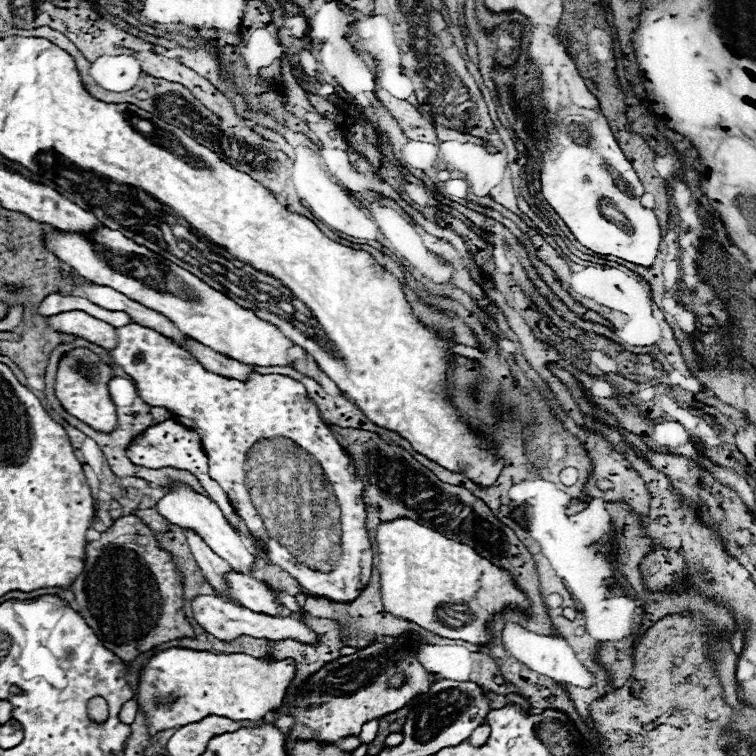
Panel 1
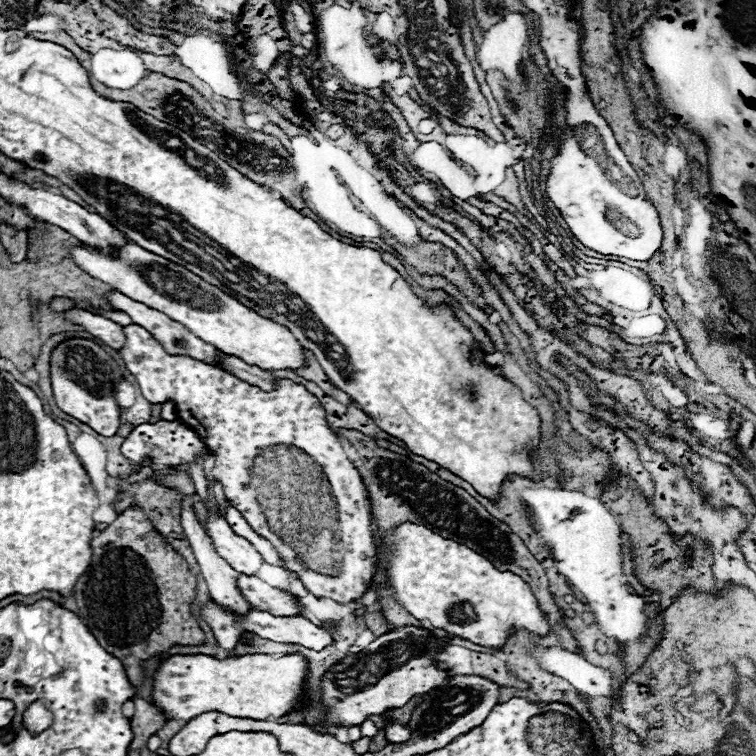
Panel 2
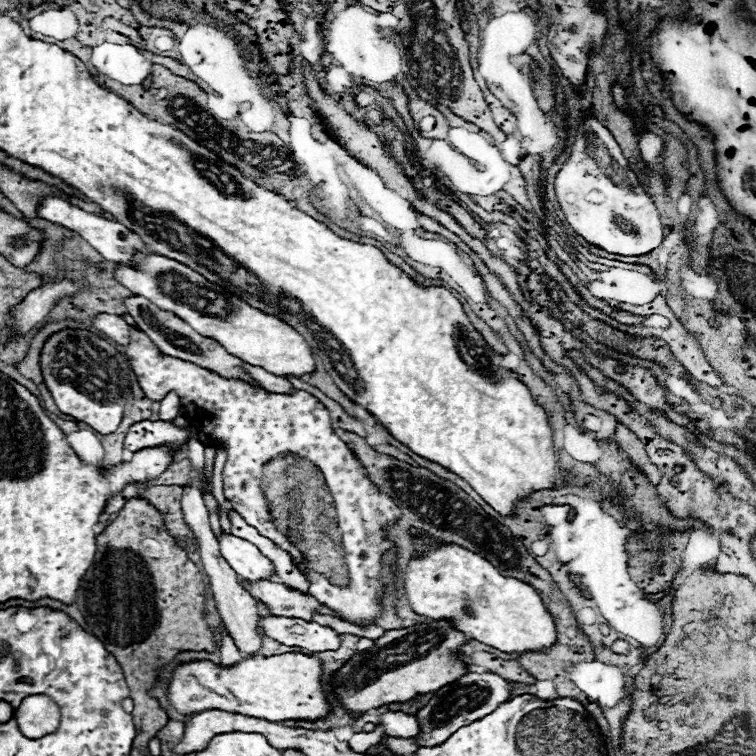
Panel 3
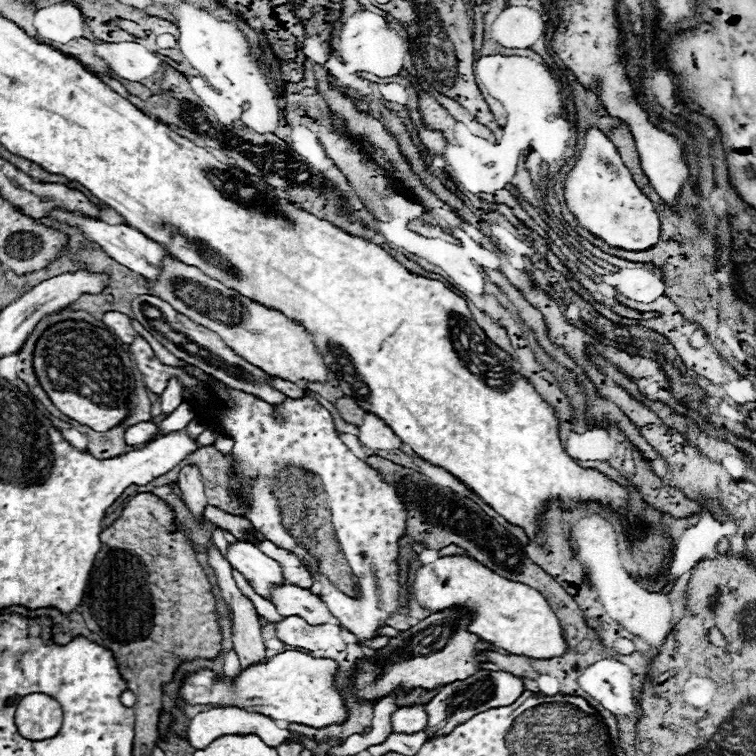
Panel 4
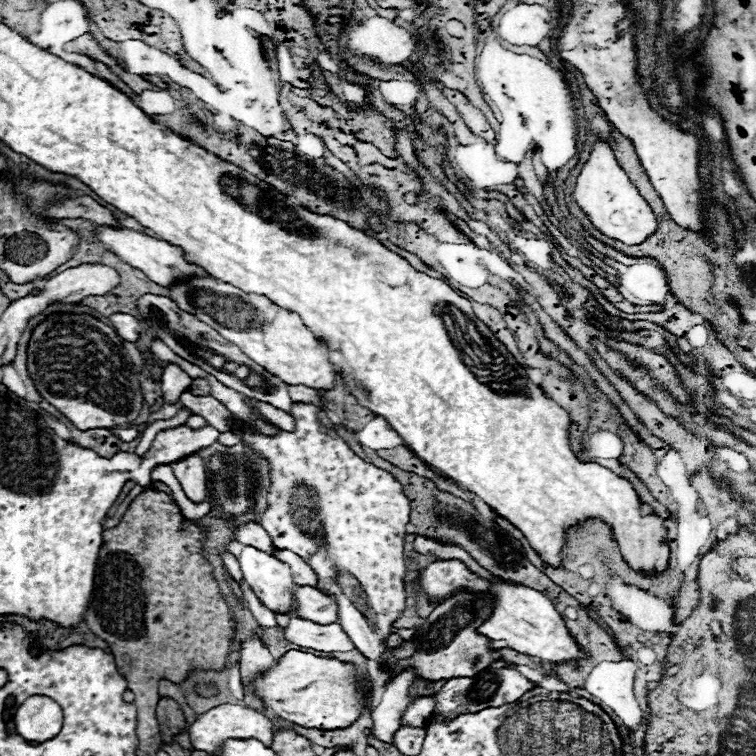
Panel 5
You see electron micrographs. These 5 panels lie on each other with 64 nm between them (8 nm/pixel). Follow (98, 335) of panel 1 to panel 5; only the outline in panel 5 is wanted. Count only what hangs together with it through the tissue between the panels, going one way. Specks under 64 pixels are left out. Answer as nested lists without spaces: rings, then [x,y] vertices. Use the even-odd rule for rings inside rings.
[[[110,314],[108,316],[112,328],[118,332],[118,336],[122,340],[128,340],[128,342],[136,342],[140,338],[140,332],[142,332],[142,324],[130,316],[130,314]]]

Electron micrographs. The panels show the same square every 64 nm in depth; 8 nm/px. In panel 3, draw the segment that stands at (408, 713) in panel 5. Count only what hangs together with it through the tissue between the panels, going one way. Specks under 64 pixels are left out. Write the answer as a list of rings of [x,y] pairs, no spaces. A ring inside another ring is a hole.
[[[370,712],[370,714],[364,714],[360,722],[362,724],[364,722],[382,724],[386,736],[392,736],[392,738],[412,738],[420,730],[416,718],[408,716],[408,714],[402,714],[402,712],[388,712],[388,714],[374,714],[374,712]]]

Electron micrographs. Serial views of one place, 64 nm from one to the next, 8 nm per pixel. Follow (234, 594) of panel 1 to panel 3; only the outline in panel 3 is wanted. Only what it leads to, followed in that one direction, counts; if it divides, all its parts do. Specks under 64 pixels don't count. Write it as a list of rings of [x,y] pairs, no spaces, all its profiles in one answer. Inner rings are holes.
[[[244,580],[244,588],[252,598],[264,602],[274,616],[304,616],[304,620],[310,620],[320,606],[312,596],[290,590],[284,584],[272,584],[268,580]]]

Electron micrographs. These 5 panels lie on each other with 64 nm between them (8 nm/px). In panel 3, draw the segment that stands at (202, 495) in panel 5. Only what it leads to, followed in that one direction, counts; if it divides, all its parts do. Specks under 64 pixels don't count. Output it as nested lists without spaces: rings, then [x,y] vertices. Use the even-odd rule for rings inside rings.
[[[184,486],[184,496],[182,496],[182,514],[184,514],[184,522],[190,526],[194,538],[196,538],[196,544],[198,544],[198,552],[200,552],[200,560],[202,560],[202,568],[204,568],[204,574],[208,578],[208,586],[210,586],[210,594],[216,602],[216,608],[228,628],[228,632],[232,634],[232,638],[236,640],[236,646],[238,650],[242,652],[244,658],[248,656],[254,656],[256,650],[260,650],[262,646],[262,640],[260,640],[260,634],[258,634],[258,624],[256,624],[256,600],[240,586],[238,582],[238,574],[230,568],[230,564],[220,556],[220,550],[218,550],[218,542],[216,542],[216,536],[210,528],[210,522],[208,522],[208,510],[204,506],[204,498],[202,498],[202,492],[196,488],[196,486]]]

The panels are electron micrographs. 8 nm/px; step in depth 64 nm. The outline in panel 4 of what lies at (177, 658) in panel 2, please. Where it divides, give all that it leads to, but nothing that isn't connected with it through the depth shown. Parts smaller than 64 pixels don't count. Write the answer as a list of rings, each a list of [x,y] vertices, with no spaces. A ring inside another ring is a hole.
[[[288,650],[244,668],[234,680],[220,678],[210,668],[190,672],[182,678],[178,698],[190,706],[236,706],[248,712],[264,714],[272,720],[286,720],[322,728],[328,724],[342,722],[346,718],[346,706],[342,704],[342,696],[332,686],[334,670],[336,662],[328,658],[314,658],[304,652]]]

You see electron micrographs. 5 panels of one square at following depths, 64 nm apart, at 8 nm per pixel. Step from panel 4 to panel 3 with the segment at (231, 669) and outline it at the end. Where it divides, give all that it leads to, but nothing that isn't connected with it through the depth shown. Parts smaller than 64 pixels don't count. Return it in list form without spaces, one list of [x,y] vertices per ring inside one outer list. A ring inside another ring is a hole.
[[[218,628],[220,632],[220,654],[222,654],[222,664],[236,664],[242,660],[242,656],[238,656],[238,648],[230,636],[230,632],[226,628]]]

